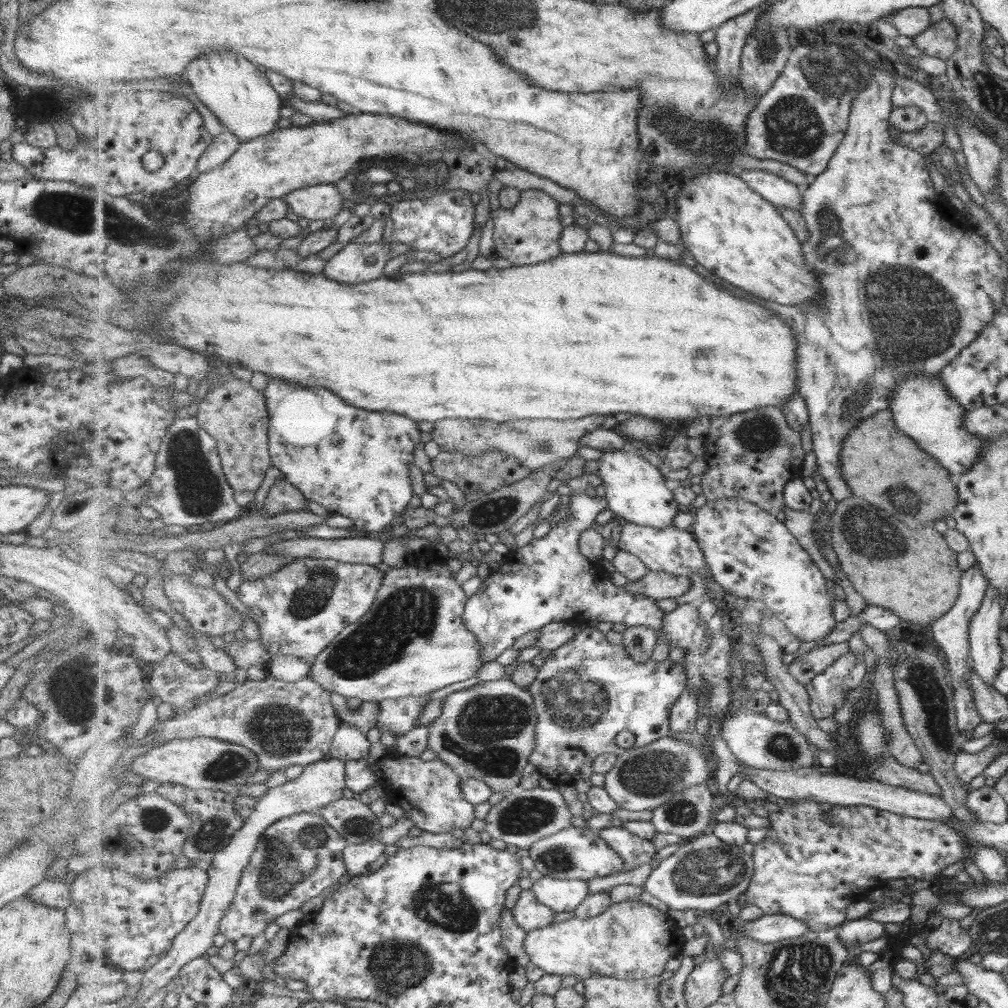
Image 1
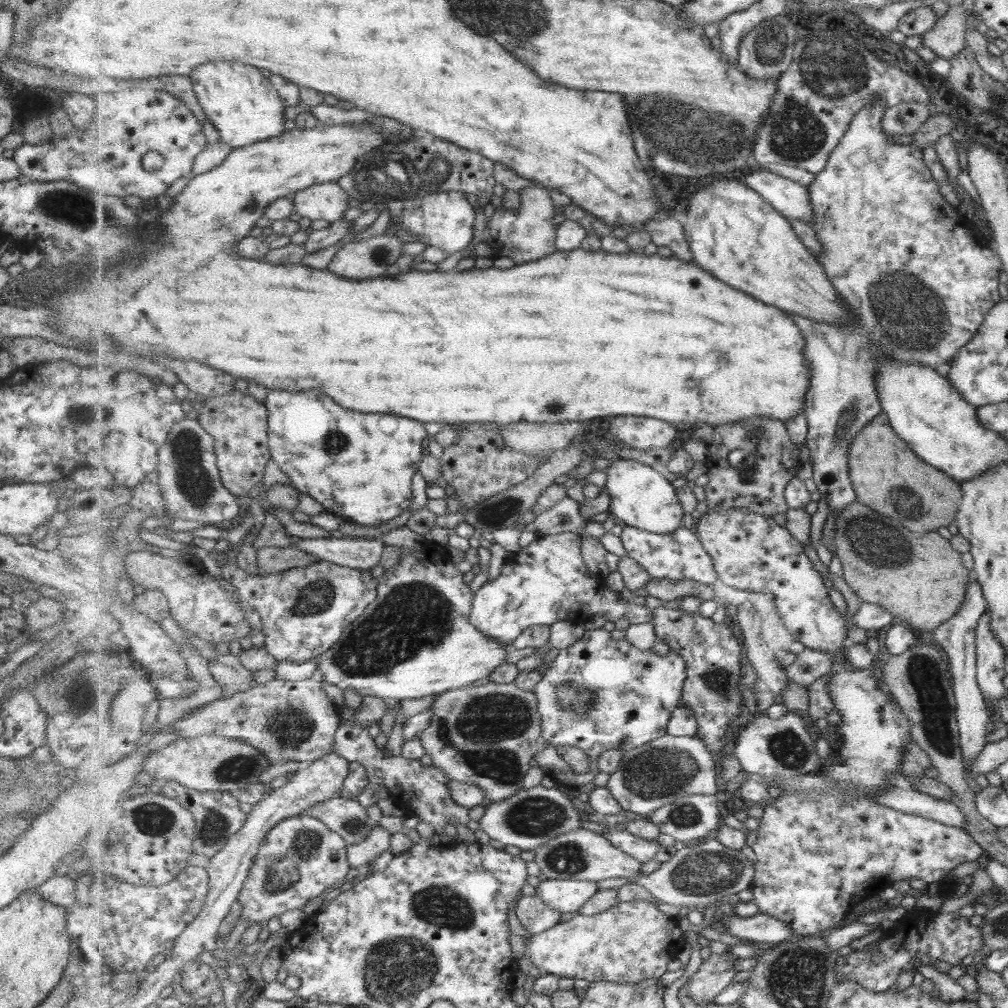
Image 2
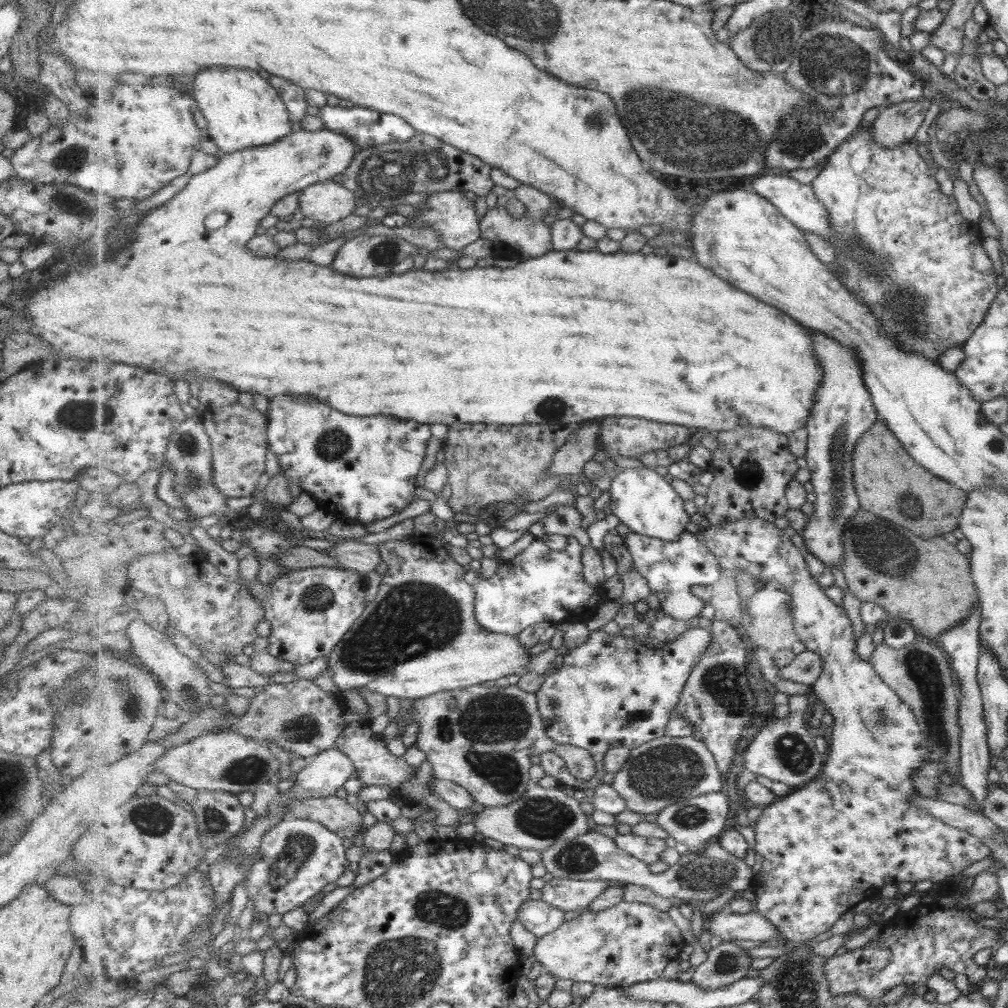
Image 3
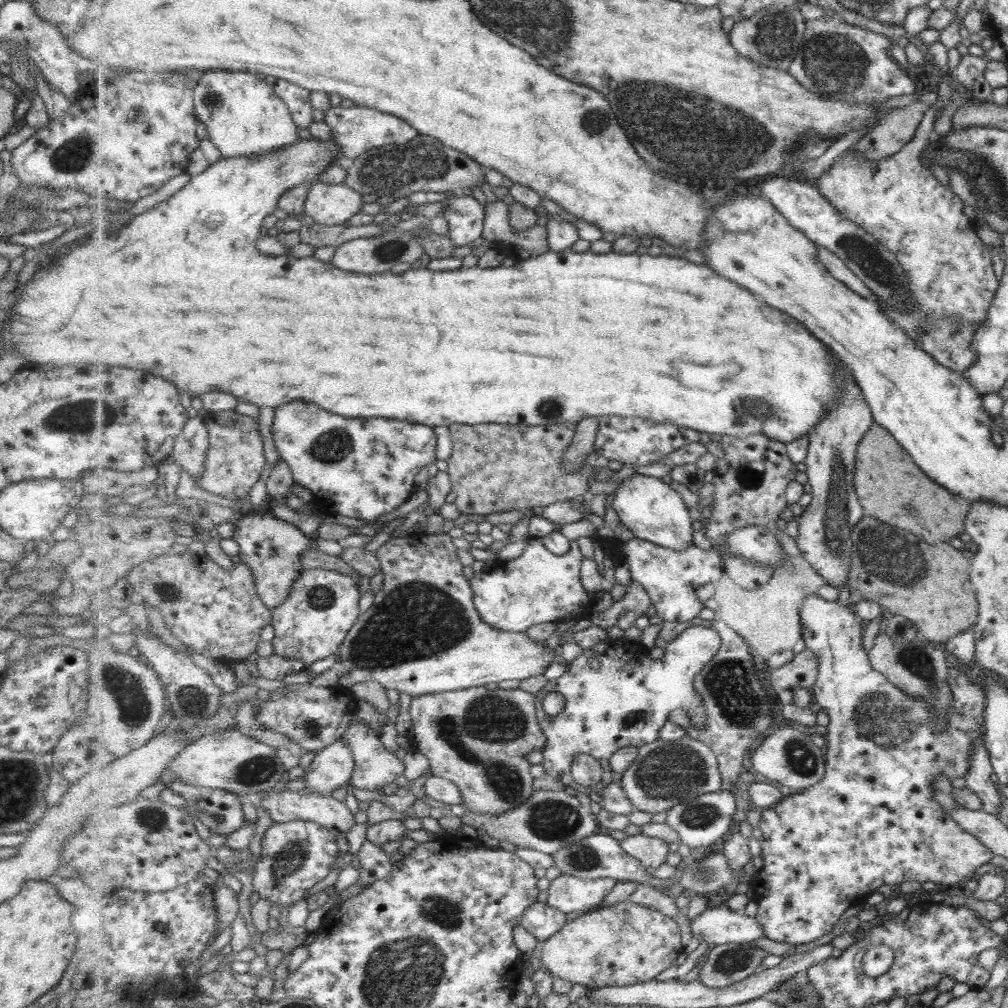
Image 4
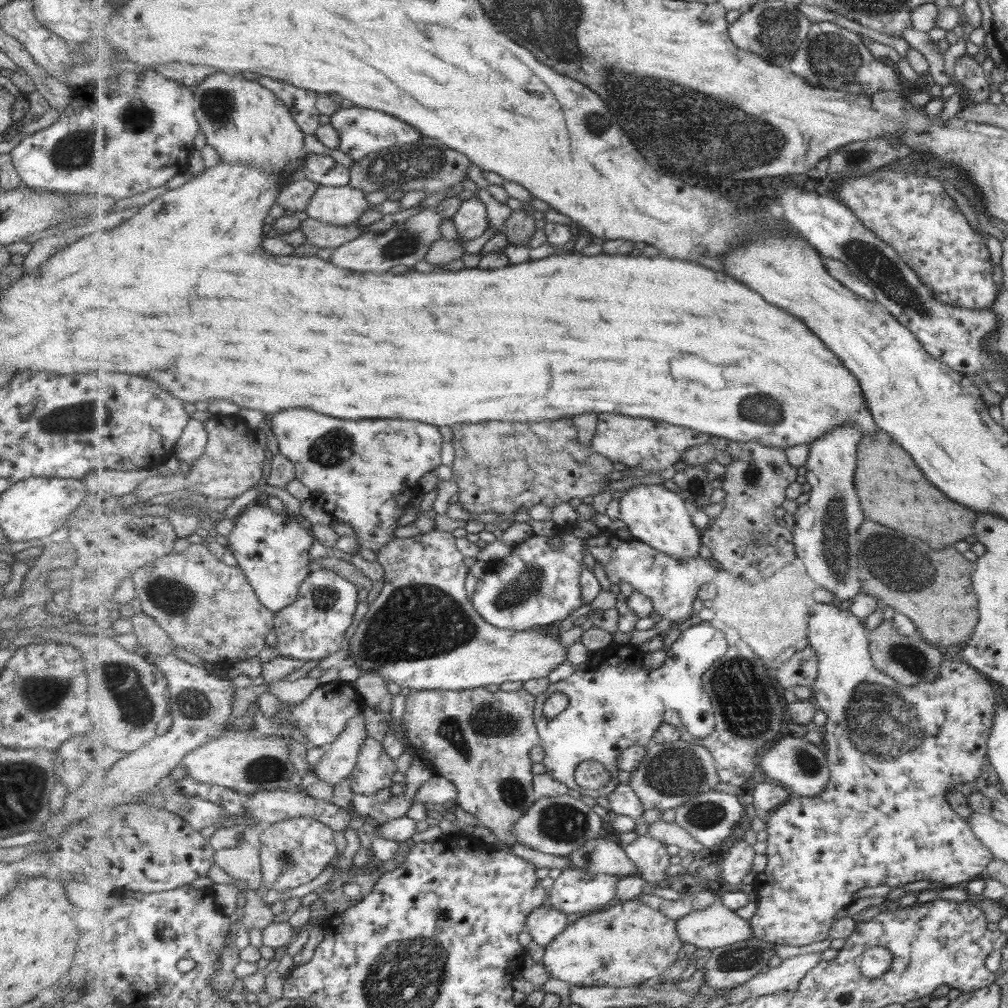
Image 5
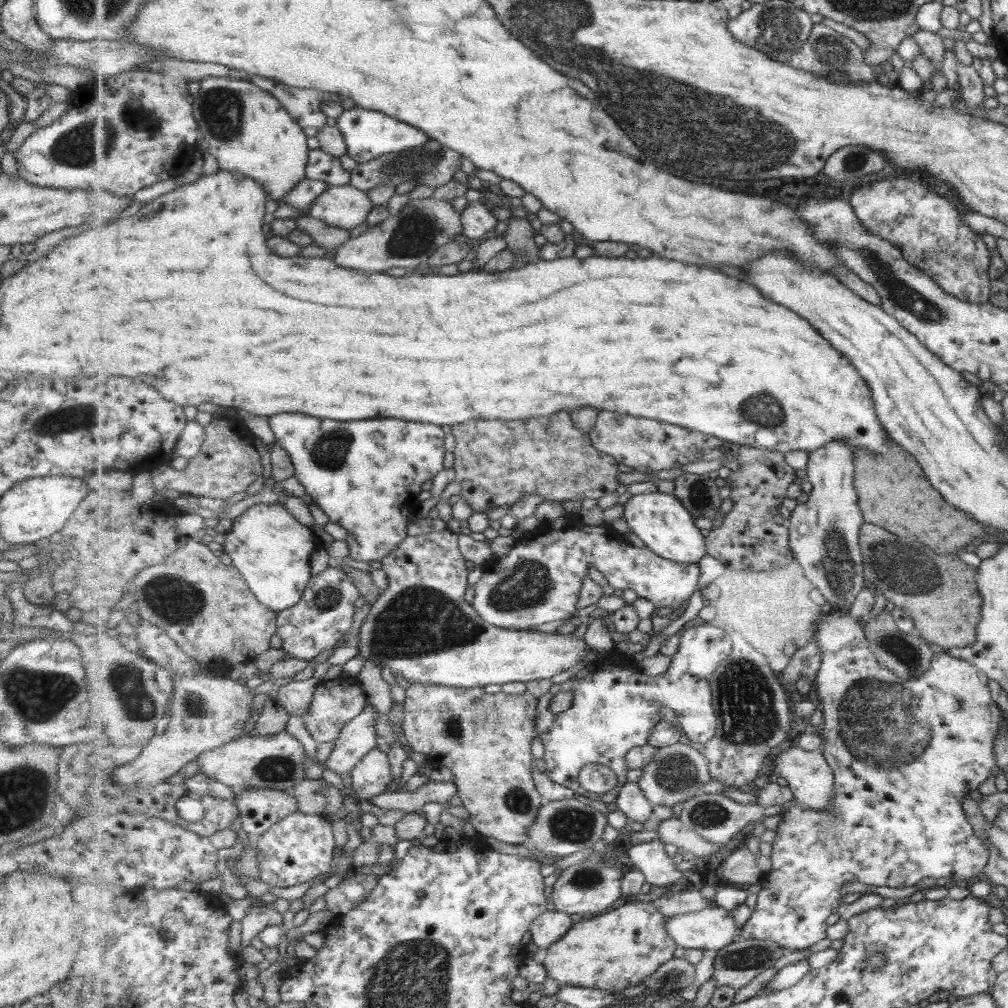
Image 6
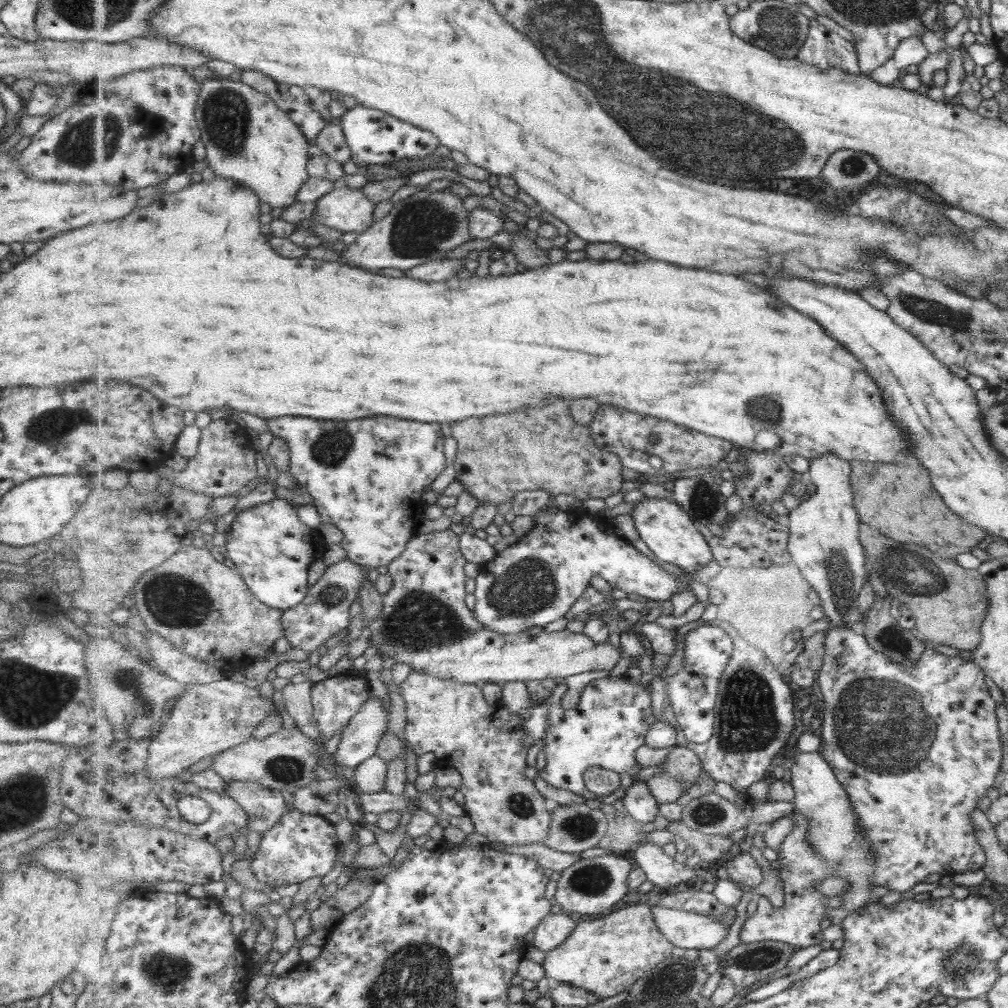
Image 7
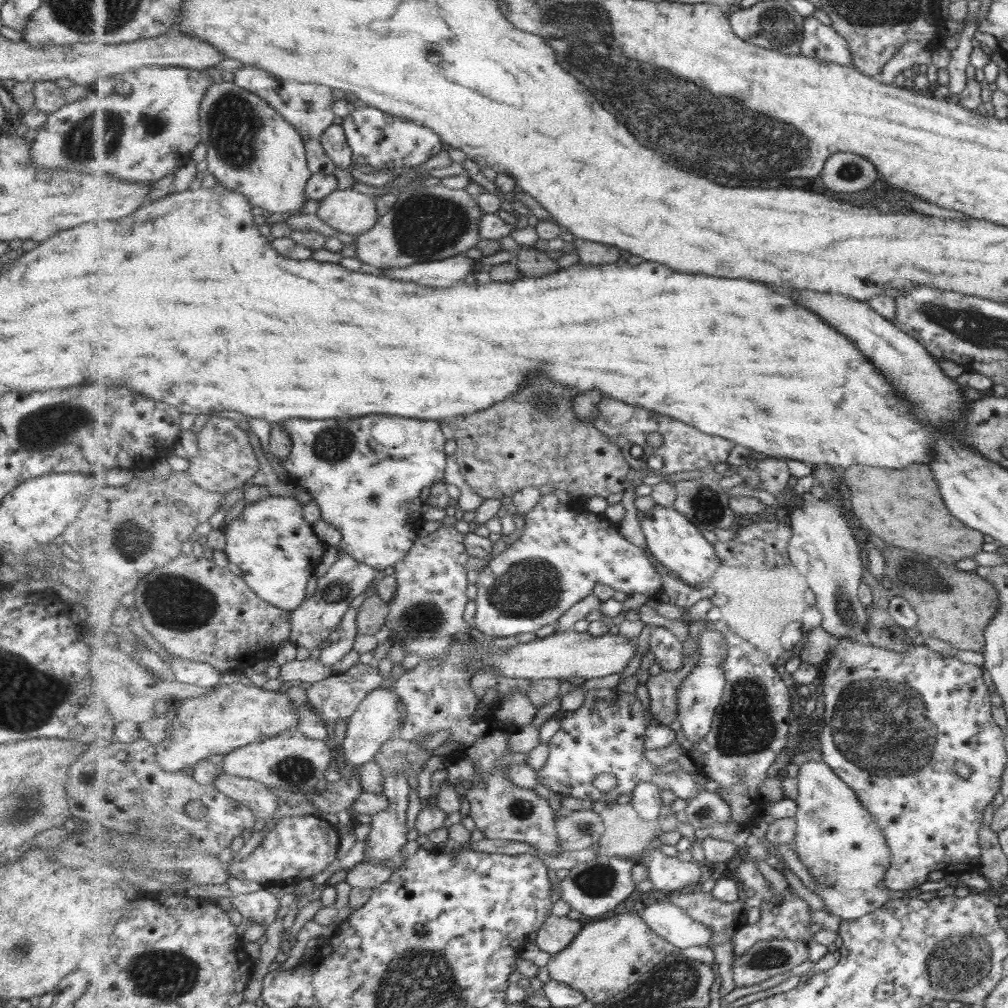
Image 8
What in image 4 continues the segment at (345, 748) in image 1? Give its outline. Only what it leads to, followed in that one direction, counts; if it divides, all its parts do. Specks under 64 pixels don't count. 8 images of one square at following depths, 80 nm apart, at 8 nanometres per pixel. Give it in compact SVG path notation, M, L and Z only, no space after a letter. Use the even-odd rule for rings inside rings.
M354 721L343 736L356 760L352 786L363 790L379 790L403 776L405 764L384 745L364 721Z

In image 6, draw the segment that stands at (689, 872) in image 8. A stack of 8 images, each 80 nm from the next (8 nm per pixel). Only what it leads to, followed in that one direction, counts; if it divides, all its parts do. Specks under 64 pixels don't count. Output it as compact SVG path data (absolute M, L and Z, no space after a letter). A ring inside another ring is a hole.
M659 839L642 842L625 849L633 864L633 870L643 872L649 884L669 886L683 878L673 857L665 852L665 843Z

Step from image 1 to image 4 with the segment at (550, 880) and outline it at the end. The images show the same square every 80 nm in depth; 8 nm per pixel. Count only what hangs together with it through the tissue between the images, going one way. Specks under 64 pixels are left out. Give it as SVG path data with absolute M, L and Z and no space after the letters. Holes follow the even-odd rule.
M561 874L550 883L547 903L567 914L593 911L595 908L589 906L602 904L617 883L614 878L584 879Z

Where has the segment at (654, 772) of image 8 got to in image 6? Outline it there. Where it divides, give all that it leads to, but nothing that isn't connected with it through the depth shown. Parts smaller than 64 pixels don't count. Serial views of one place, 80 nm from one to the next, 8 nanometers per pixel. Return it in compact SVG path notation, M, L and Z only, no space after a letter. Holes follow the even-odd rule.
M716 622L706 623L685 630L680 646L664 673L643 675L638 663L631 663L629 656L612 649L602 664L602 671L578 681L567 679L554 684L545 696L537 699L536 727L544 745L544 773L554 783L568 786L577 794L581 793L591 799L595 794L583 791L579 782L580 772L587 764L603 764L617 773L620 783L597 798L604 803L615 803L624 783L627 783L627 752L634 746L645 746L648 743L652 730L661 720L661 709L676 712L690 743L709 742L716 735L719 725L710 678L729 658L732 648L732 638L726 627ZM560 691L570 692L573 703L566 711L555 714L549 710L549 706L553 696Z

